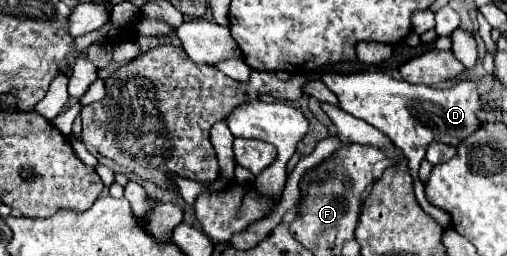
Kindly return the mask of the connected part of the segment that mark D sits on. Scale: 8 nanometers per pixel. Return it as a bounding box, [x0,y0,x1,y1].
[322,73,480,226]

